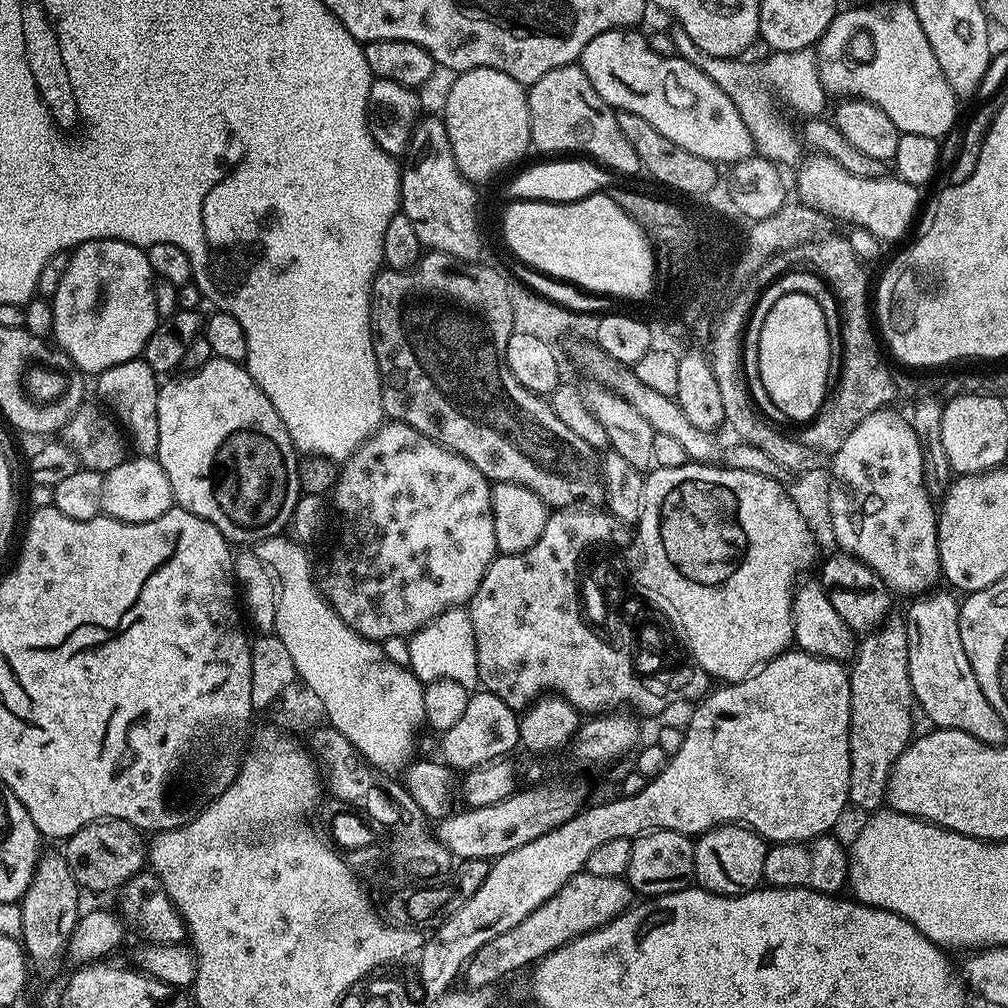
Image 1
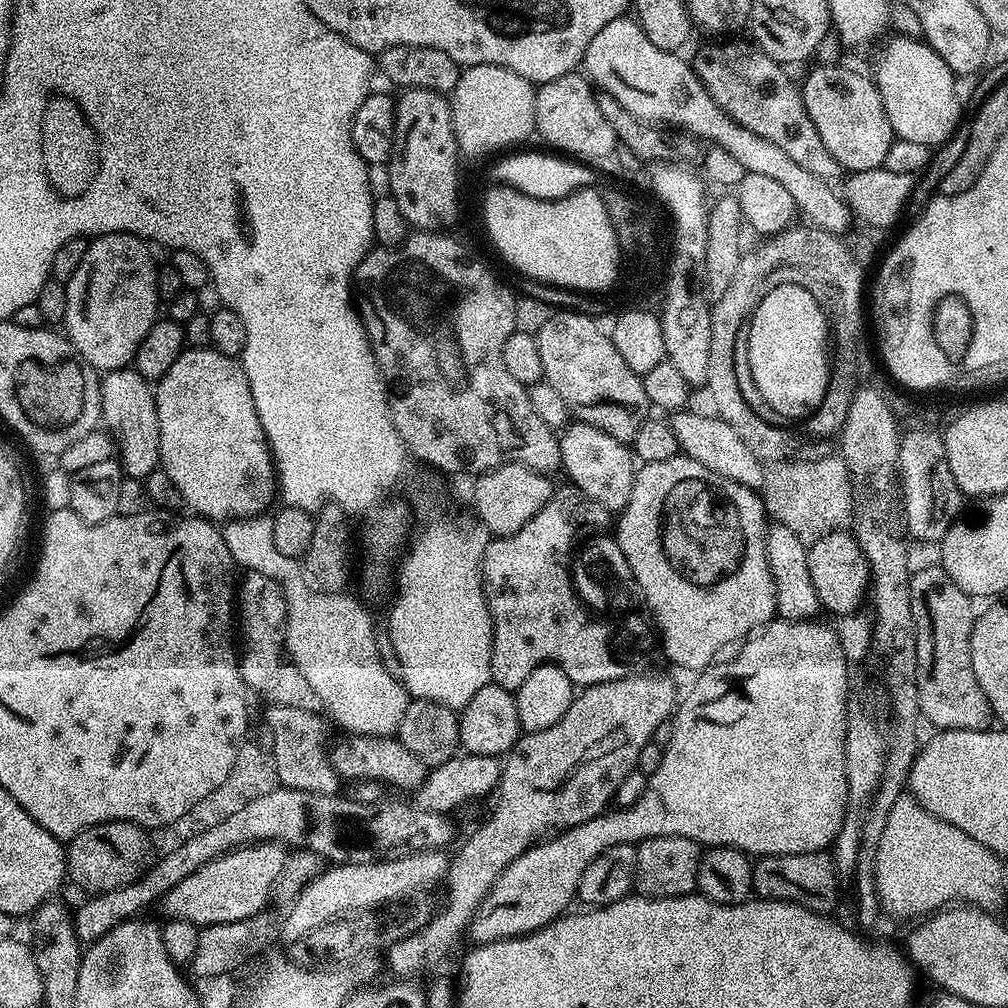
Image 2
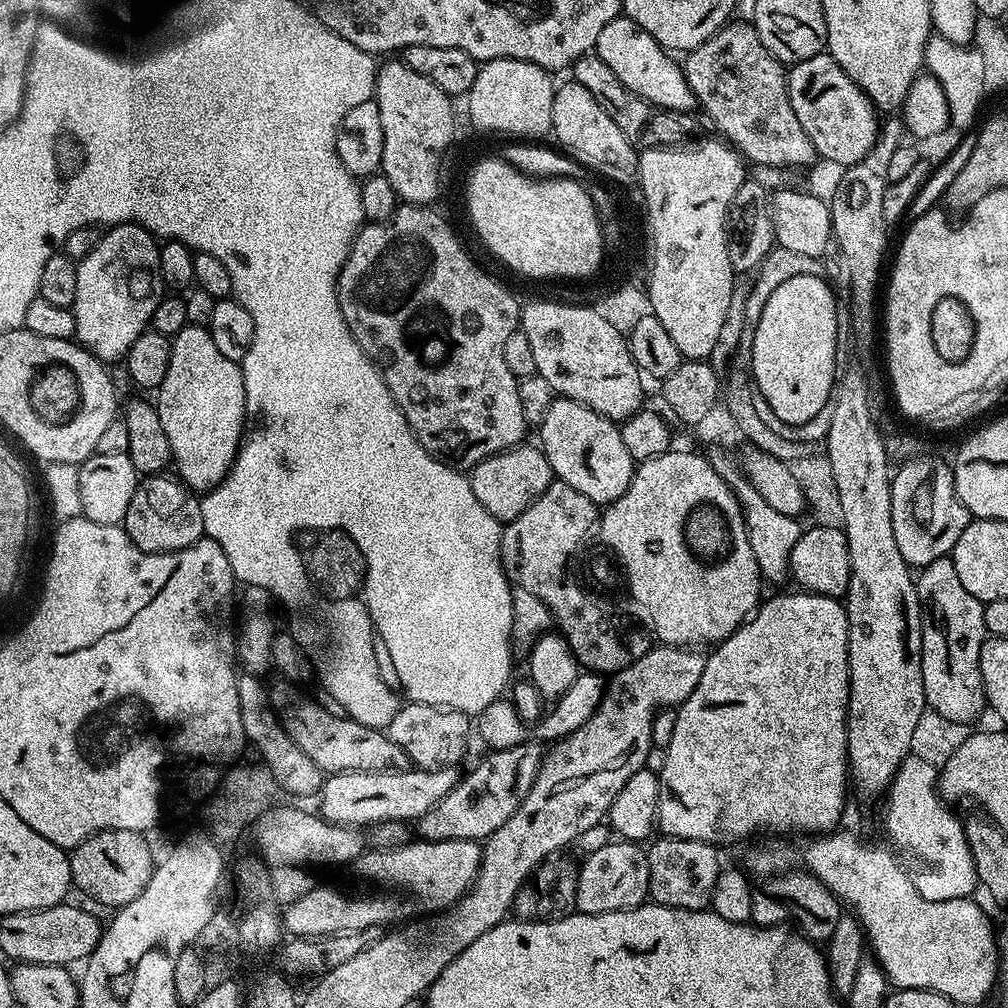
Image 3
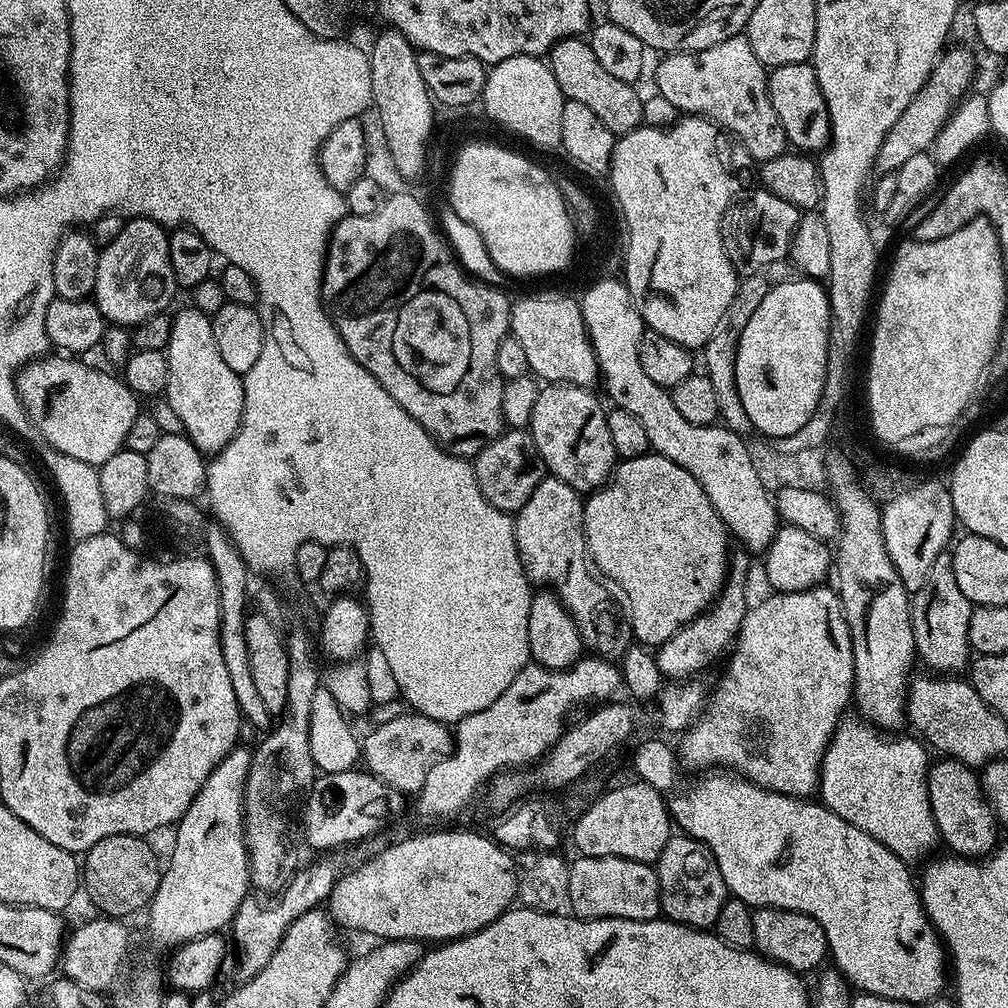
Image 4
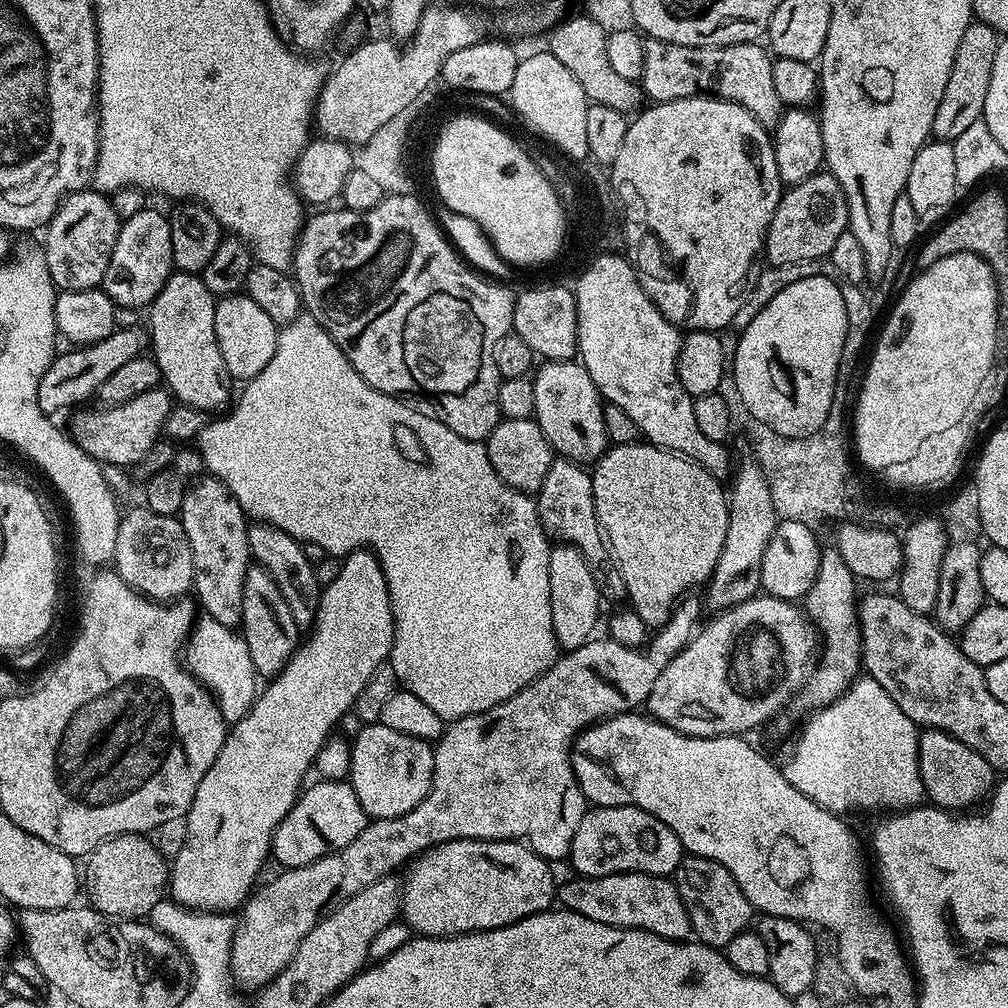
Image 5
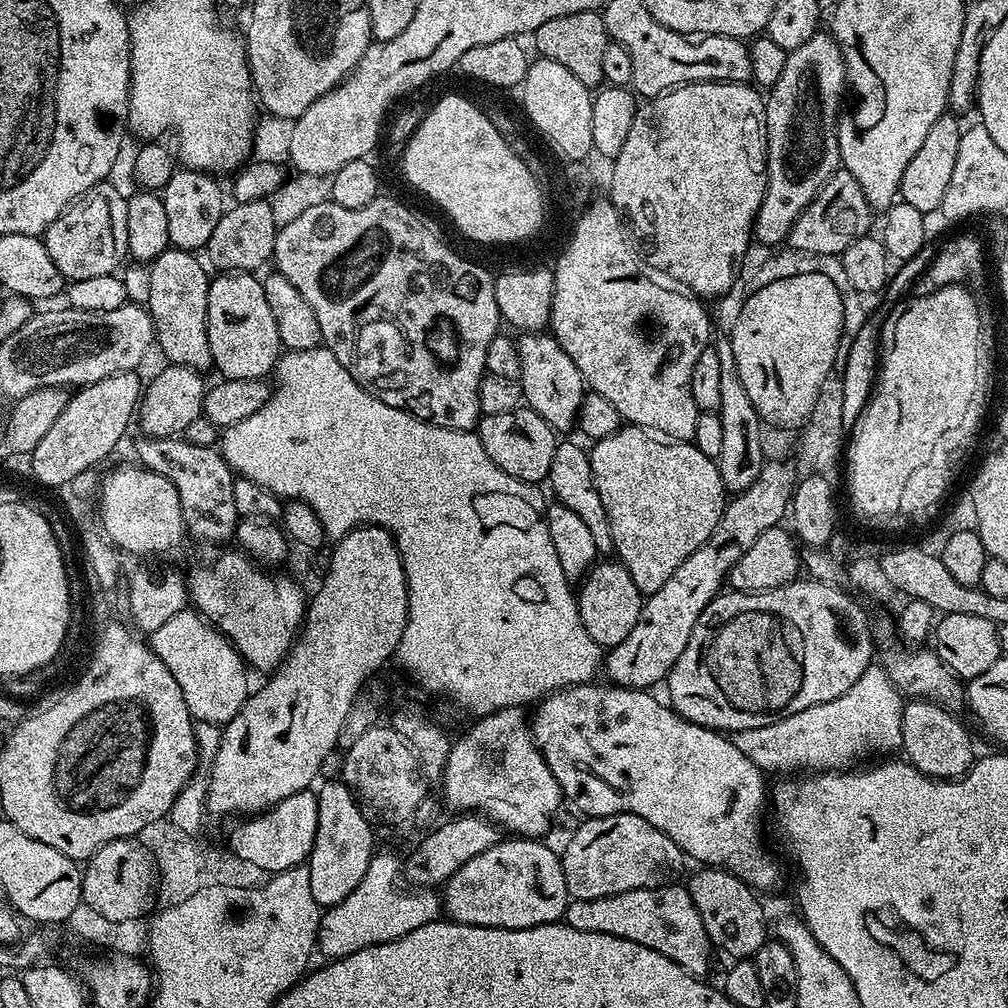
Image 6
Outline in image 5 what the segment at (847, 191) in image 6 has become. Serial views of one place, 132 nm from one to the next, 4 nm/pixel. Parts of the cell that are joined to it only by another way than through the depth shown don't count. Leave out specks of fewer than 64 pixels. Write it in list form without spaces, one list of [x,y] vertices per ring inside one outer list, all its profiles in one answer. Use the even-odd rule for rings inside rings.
[[[821,170],[802,183],[791,185],[781,195],[778,210],[774,210],[774,218],[770,218],[770,226],[764,233],[762,252],[765,257],[768,255],[769,265],[823,261],[831,257],[834,242],[847,231],[848,207],[842,186],[838,186],[838,178],[834,178],[831,172]]]

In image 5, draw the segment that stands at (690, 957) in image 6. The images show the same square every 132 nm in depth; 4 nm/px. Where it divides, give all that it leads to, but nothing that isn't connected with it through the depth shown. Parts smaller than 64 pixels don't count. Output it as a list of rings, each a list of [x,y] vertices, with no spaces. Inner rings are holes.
[[[619,872],[605,876],[571,878],[558,888],[558,900],[567,911],[606,922],[606,926],[641,928],[667,940],[688,940],[693,935],[692,923],[675,883],[667,876],[645,872]]]

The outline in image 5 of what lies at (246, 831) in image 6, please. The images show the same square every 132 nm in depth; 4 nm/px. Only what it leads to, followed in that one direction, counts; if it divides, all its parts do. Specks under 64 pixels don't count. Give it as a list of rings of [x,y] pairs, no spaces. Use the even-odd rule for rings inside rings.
[[[317,779],[315,783],[309,783],[296,797],[296,805],[286,818],[282,818],[272,835],[270,856],[280,863],[281,869],[306,866],[338,848],[350,846],[350,842],[354,842],[354,838],[358,838],[358,834],[362,834],[364,827],[370,823],[370,817],[364,812],[350,783],[323,779]]]

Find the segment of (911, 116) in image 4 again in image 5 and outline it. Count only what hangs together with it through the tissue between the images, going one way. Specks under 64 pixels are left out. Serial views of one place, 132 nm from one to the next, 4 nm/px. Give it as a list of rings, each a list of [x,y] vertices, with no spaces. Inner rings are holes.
[[[973,22],[966,26],[966,34],[958,42],[958,54],[954,54],[954,68],[950,70],[950,82],[942,90],[942,102],[934,114],[932,136],[937,140],[953,141],[958,134],[981,119],[986,106],[986,90],[990,90],[990,74],[994,70],[994,54],[998,54],[1001,37],[990,26]]]

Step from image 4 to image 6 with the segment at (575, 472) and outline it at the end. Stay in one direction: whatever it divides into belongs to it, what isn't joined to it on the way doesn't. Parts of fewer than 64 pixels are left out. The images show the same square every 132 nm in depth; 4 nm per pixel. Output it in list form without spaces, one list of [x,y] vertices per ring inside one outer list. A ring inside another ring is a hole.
[[[544,332],[521,335],[518,343],[522,358],[519,382],[527,407],[533,408],[557,433],[564,434],[571,424],[573,427],[577,423],[586,391],[582,374],[578,366],[574,366],[574,358],[562,350],[555,336]]]

